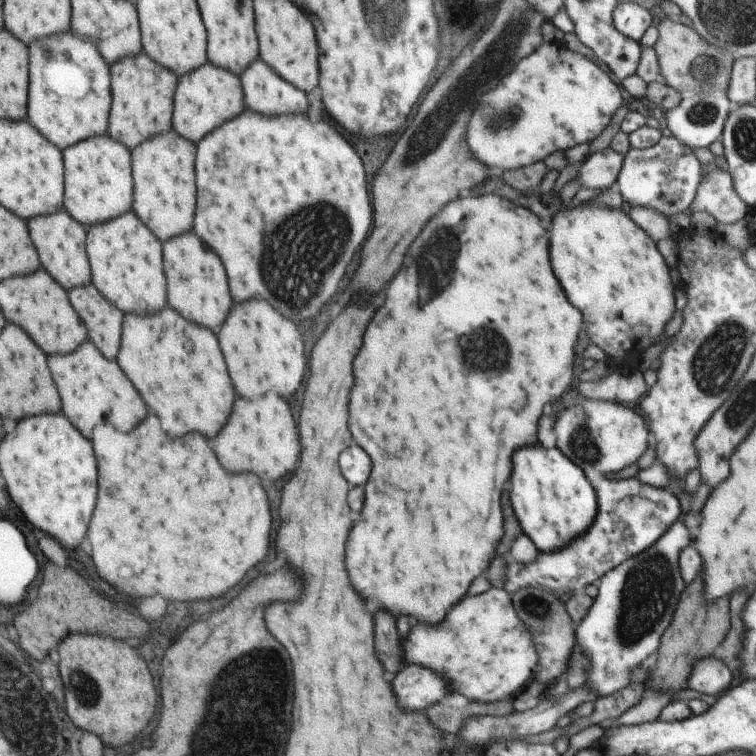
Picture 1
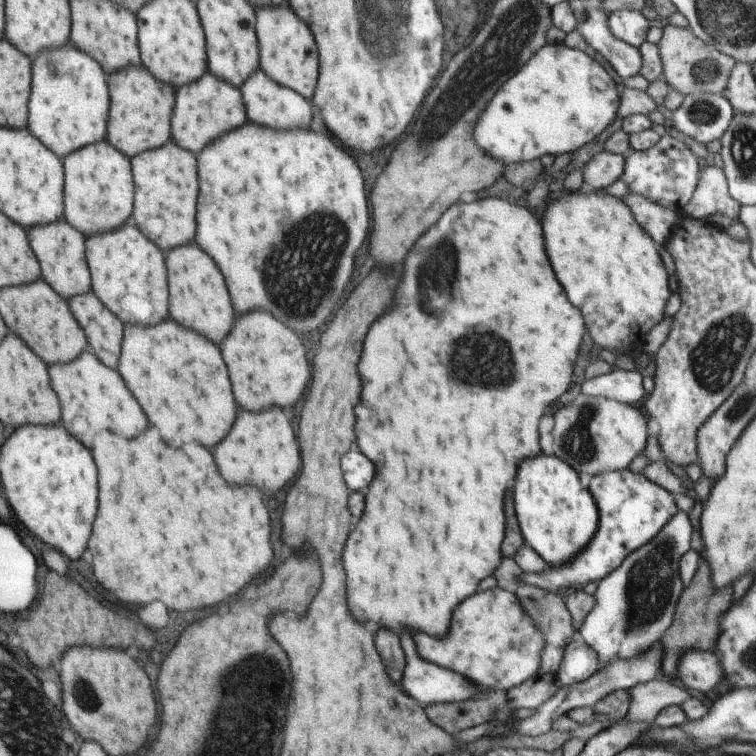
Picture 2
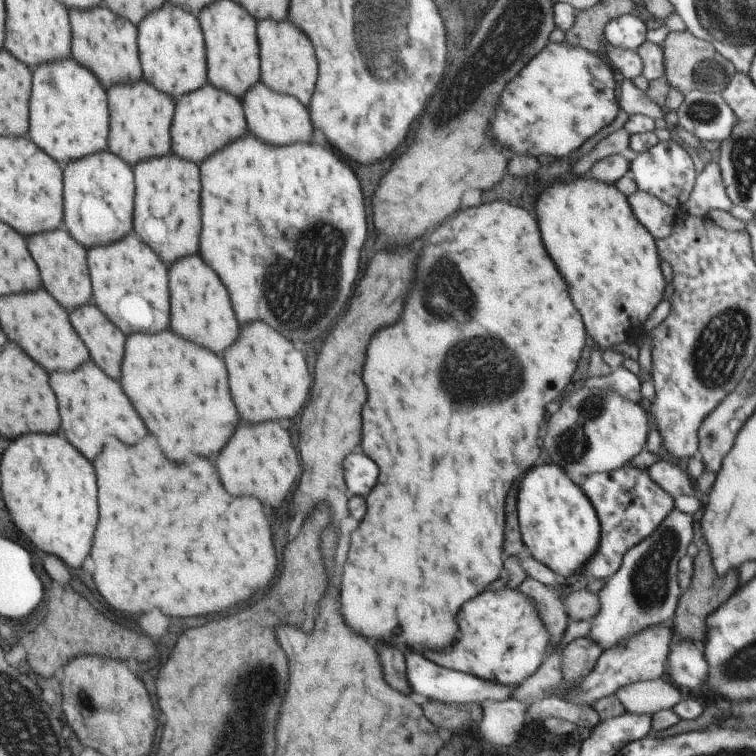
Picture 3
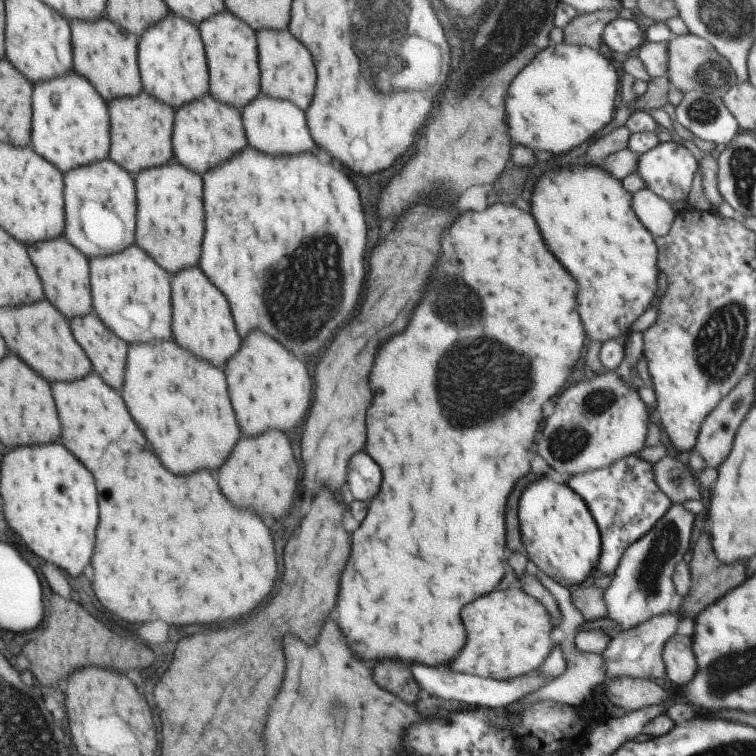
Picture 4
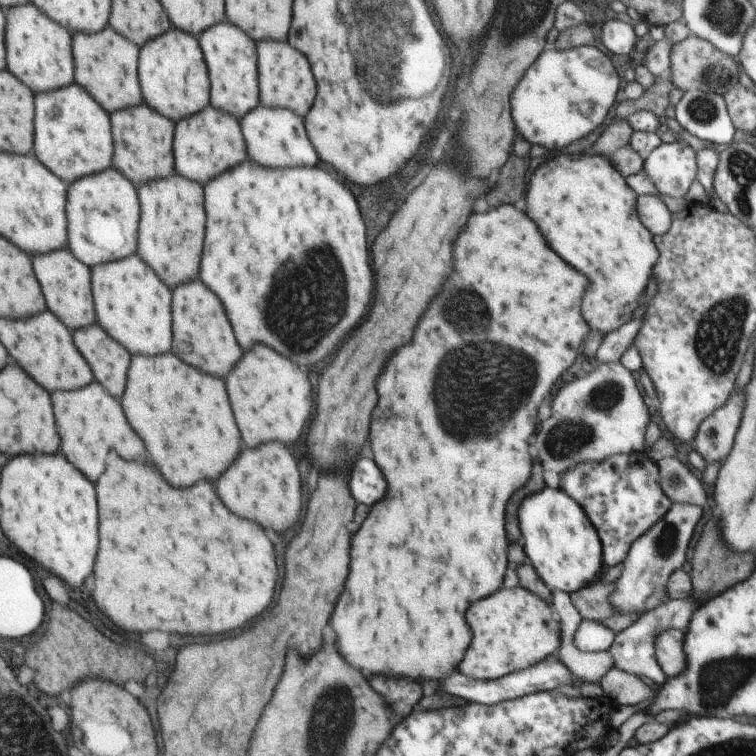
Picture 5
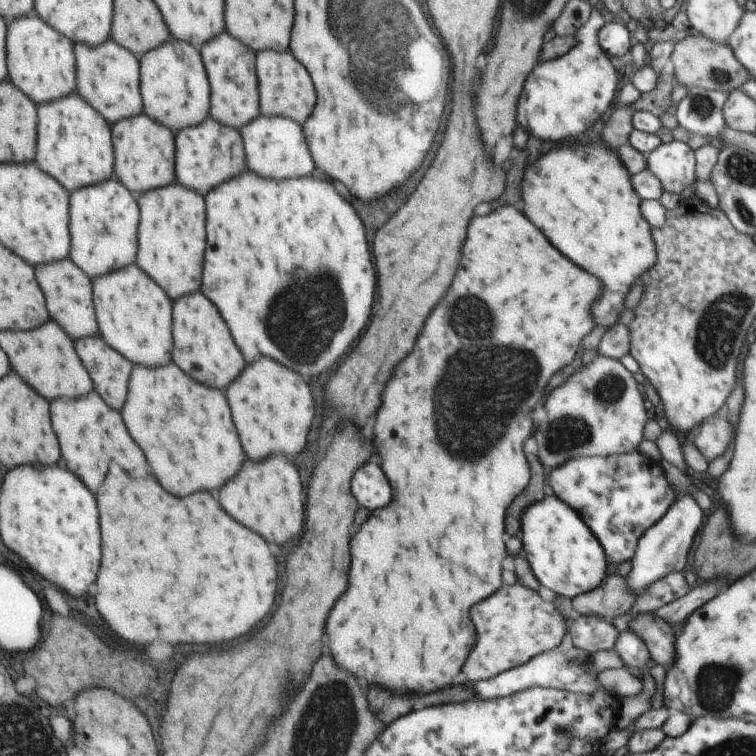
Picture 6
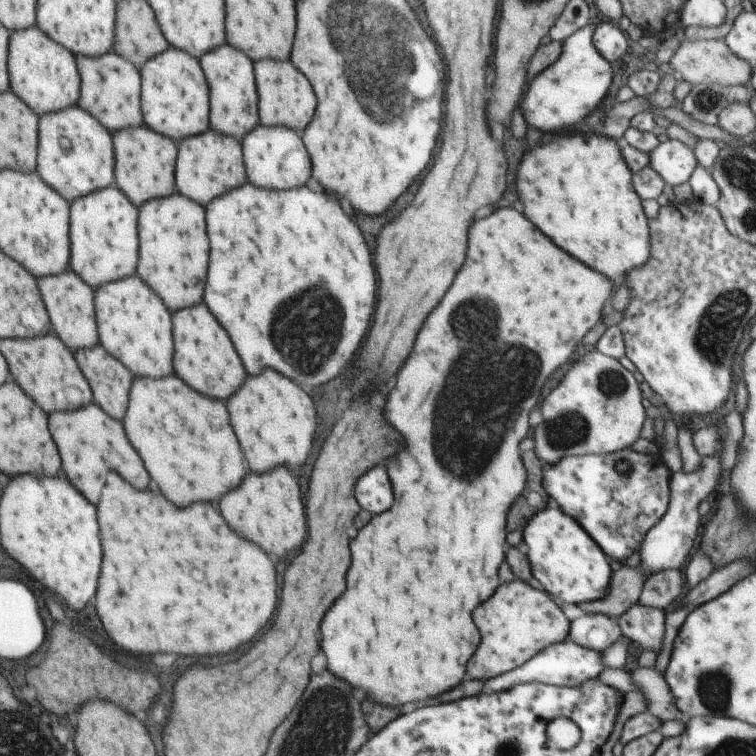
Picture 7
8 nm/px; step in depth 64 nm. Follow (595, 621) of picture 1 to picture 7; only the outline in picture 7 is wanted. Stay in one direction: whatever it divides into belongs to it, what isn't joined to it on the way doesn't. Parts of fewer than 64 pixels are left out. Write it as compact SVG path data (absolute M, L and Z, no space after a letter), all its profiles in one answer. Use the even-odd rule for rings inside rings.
M716 452L714 458L712 456L702 457L698 470L694 470L694 472L671 473L670 500L668 500L666 514L654 528L650 529L644 542L639 546L641 560L639 568L644 579L652 574L658 574L662 570L678 569L682 564L687 563L686 558L694 546L698 526L700 526L700 514L698 514L700 500L704 500L716 488L716 480L720 474L718 458L720 458L720 454Z

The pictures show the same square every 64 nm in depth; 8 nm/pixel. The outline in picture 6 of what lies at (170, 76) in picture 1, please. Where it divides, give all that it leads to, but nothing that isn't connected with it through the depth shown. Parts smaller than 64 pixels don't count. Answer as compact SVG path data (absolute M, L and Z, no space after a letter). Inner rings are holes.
M147 114L111 124L114 177L125 183L134 194L149 193L170 186L176 177L176 135Z

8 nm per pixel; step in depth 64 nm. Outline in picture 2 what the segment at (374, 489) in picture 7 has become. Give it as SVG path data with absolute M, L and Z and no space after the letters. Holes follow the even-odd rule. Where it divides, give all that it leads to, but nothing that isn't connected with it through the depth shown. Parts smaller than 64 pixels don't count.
M350 450L342 456L344 480L352 490L366 492L366 486L374 478L374 464L358 450Z

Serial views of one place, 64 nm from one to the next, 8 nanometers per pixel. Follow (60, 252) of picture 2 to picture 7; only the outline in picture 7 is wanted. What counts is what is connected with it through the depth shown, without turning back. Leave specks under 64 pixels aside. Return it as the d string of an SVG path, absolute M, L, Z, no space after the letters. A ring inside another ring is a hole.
M72 269L66 274L37 279L41 294L44 296L46 310L52 319L51 330L56 332L72 348L77 350L92 350L100 342L100 331L97 329L96 291Z

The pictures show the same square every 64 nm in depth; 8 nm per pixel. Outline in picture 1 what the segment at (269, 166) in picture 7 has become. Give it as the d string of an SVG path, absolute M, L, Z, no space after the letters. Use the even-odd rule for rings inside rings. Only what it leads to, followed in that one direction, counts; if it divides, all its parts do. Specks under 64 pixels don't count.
M262 59L251 62L242 72L241 78L246 110L252 108L260 114L282 114L282 112L308 112L308 100L302 90L274 74Z

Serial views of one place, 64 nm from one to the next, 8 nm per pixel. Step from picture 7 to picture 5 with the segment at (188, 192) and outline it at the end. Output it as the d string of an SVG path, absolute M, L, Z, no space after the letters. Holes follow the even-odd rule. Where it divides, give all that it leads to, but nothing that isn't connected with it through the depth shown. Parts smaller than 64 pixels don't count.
M206 106L196 117L176 123L173 137L173 154L176 157L175 173L186 180L206 182L226 168L247 159L247 150L242 136L241 124L234 115L226 114L215 106Z

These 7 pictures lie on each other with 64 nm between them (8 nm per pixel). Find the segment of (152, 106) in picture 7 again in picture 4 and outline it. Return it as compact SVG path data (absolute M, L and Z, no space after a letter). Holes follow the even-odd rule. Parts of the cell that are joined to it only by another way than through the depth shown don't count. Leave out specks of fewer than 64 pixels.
M168 13L168 18L150 26L144 37L139 39L140 61L144 92L154 95L158 102L171 106L175 111L190 102L200 102L208 92L208 68L204 56L204 42L198 27L186 18Z

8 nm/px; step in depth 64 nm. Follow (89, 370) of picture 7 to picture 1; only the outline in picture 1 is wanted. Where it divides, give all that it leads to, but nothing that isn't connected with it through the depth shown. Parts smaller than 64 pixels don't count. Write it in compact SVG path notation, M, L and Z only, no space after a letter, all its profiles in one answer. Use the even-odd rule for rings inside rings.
M92 280L88 286L72 290L70 298L74 298L74 306L78 306L82 322L90 326L90 342L95 343L102 354L116 358L124 330L124 314L121 309L114 306L114 303L92 284Z

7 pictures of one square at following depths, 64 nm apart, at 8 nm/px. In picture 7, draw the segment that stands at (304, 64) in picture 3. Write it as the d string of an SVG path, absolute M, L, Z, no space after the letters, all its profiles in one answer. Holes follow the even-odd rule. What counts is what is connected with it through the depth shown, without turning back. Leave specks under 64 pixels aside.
M261 60L255 62L256 88L259 96L259 124L262 126L290 126L299 134L314 118L317 107L314 90L306 76L294 68L290 60L286 62L270 62Z

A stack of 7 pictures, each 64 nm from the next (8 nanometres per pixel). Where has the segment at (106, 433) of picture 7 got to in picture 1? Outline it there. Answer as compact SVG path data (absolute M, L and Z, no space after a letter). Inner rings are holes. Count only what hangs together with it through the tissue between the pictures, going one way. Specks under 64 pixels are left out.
M90 339L78 349L78 354L54 354L50 356L50 372L58 386L62 398L64 414L82 430L86 436L92 434L92 428L100 422L112 422L120 430L128 432L138 422L146 418L146 404L142 402L138 390L124 376L120 366L114 360L108 360L101 349Z

